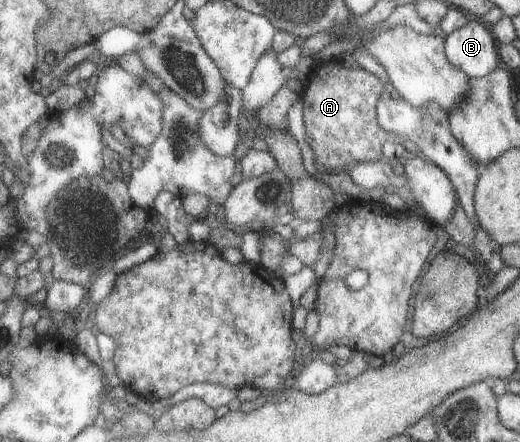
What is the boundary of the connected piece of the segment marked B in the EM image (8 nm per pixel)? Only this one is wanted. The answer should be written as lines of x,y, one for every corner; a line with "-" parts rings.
469,18
464,26
443,36
443,53
467,78
486,76
501,65
497,43
478,18

